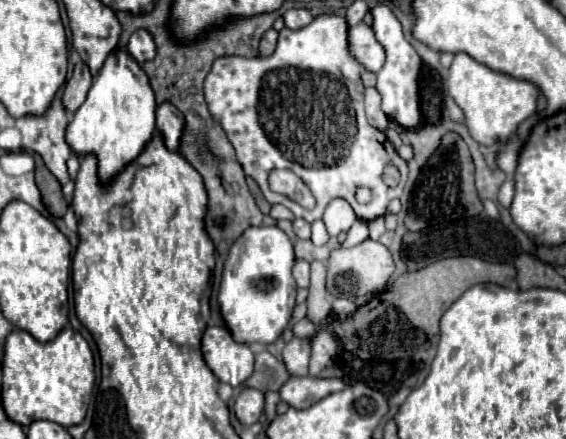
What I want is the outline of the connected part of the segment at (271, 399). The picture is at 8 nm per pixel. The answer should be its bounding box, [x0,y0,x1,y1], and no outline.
[264,392,280,422]

